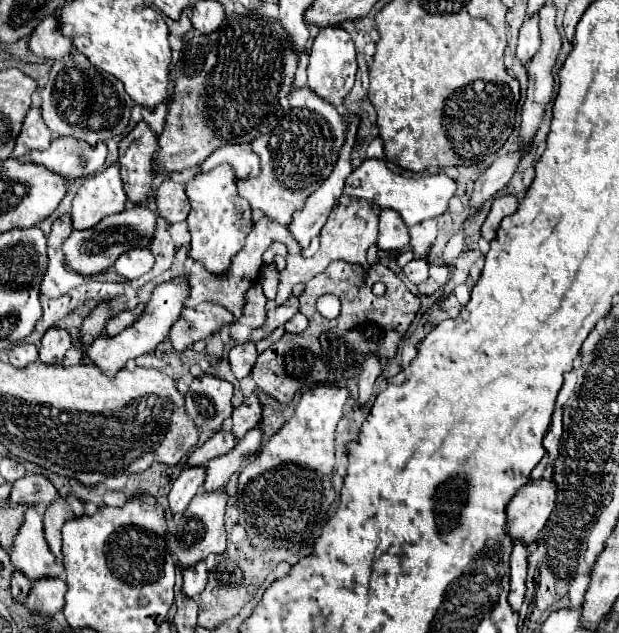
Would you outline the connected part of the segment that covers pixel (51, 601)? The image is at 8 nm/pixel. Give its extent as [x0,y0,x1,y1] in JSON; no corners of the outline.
[25,577,65,615]

